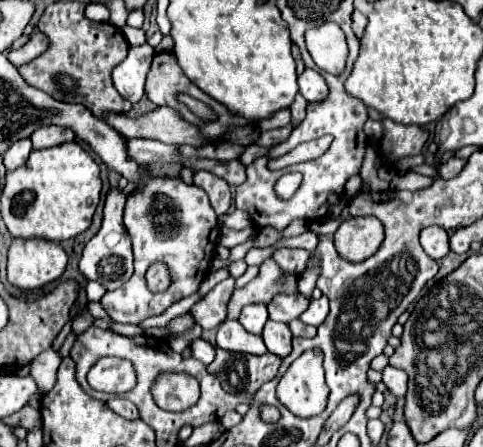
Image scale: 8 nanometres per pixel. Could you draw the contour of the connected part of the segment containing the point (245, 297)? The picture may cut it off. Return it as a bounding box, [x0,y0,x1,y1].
[226,259,296,319]

